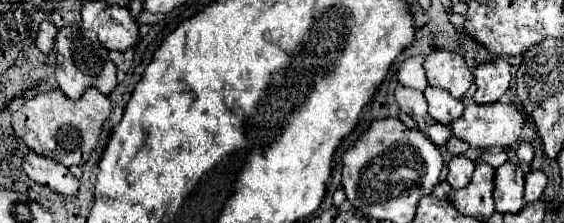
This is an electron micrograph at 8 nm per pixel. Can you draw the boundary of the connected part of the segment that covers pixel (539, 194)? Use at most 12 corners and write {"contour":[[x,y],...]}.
{"contour":[[543,171],[525,175],[525,201],[543,199],[547,175]]}

